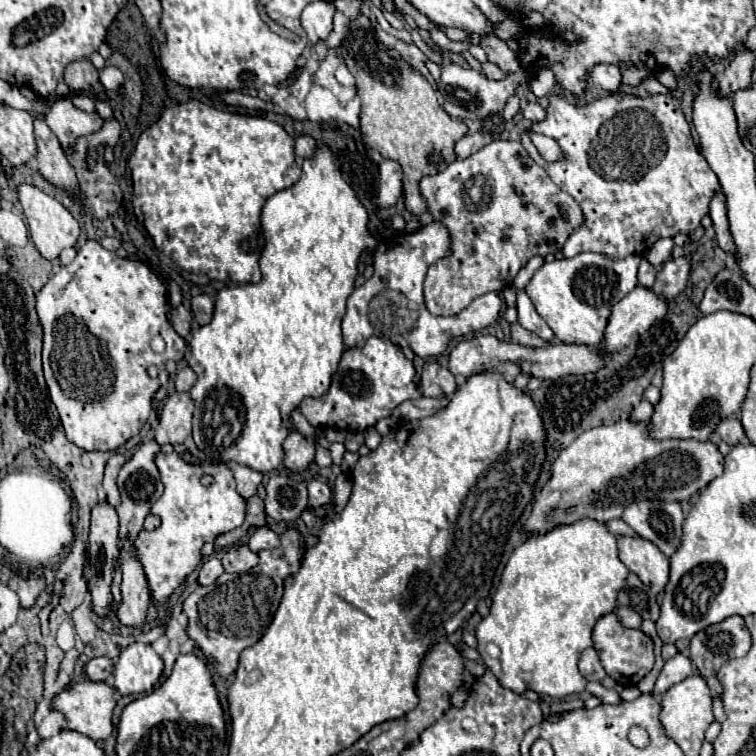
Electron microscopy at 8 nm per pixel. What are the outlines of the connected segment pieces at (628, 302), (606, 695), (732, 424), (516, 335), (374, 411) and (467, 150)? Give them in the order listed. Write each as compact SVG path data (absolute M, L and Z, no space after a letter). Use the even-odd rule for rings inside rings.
M637 285L611 311L611 321L599 349L605 353L615 353L631 345L631 341L637 341L655 321L663 319L665 315L667 301L653 289Z
M587 683L587 691L589 691L591 695L595 695L601 703L611 703L611 705L623 703L623 699L621 699L621 695L619 695L617 691L607 689L607 687L603 687L601 683Z
M737 417L723 419L719 423L719 427L717 427L717 433L729 445L737 445L737 443L745 441L745 431L743 431L743 425L741 425L741 421Z
M513 325L513 329L511 329L511 337L513 337L513 341L515 343L519 343L519 345L525 345L525 347L545 347L545 345L549 345L549 341L545 341L545 339L541 339L537 333L533 333L533 331L527 331L527 329L523 329L521 325Z
M371 337L365 347L345 351L327 393L317 399L303 399L299 409L315 429L335 427L343 431L365 431L379 419L389 417L399 403L417 397L421 397L421 393L415 383L413 363L389 339Z
M477 131L475 135L465 135L465 137L461 137L461 139L457 141L455 153L457 153L457 157L469 157L469 155L477 153L481 147L485 147L485 145L491 143L491 141L493 141L493 137L491 137L489 133Z

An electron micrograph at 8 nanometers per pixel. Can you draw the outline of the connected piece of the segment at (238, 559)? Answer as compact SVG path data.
M239 545L239 547L231 547L221 561L227 573L239 573L239 571L249 571L251 567L255 567L259 557L247 545Z

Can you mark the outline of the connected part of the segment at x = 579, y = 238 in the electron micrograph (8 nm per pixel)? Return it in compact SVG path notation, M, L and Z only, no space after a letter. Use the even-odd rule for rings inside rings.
M551 93L551 95L549 95L549 107L547 107L547 119L541 121L541 123L533 123L533 125L531 125L531 131L541 133L541 135L551 137L551 139L557 141L557 145L559 145L559 149L561 149L561 153L563 153L563 159L559 159L559 161L545 161L545 159L539 155L539 151L535 149L535 145L531 143L529 133L523 133L523 137L521 137L521 143L523 143L523 147L527 149L527 153L531 155L531 159L533 159L537 165L541 165L541 167L549 173L549 177L555 181L555 185L559 185L563 191L567 191L567 193L579 203L579 207L581 207L581 211L583 211L583 217L585 217L583 225L579 225L579 227L569 235L569 239L565 241L565 245L563 245L563 249L561 249L563 255L565 255L567 259L569 259L569 257L575 257L577 253L583 253L583 251L607 253L609 257L623 259L623 257L627 257L629 253L641 253L645 247L649 247L649 245L651 245L655 239L659 239L659 237L675 237L677 233L693 233L693 231L699 227L701 217L709 213L709 201L711 201L713 193L715 193L717 189L721 189L717 175L711 171L711 167L707 165L705 157L699 153L695 141L691 139L689 123L687 123L687 119L683 117L681 105L679 105L679 101L677 101L673 95L635 97L635 95L611 93L611 95L601 97L601 99L595 99L595 101L591 101L591 103L585 103L585 101L581 103L581 101L575 99L575 97Z

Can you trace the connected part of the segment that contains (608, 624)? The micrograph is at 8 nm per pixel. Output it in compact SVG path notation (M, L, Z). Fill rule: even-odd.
M607 613L605 617L597 621L595 631L593 631L593 643L595 643L593 647L597 649L607 675L613 677L621 687L637 685L653 669L653 663L655 663L653 639L645 635L641 629L623 627L615 613Z

